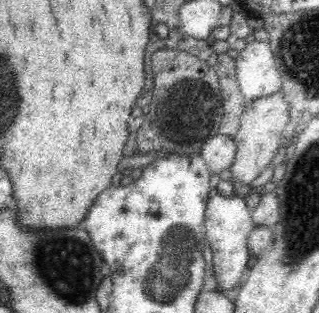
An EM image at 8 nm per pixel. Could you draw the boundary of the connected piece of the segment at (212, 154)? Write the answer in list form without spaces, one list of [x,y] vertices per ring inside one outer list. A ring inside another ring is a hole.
[[[217,134],[203,145],[200,154],[212,174],[220,174],[225,169],[230,170],[236,158],[236,143],[234,138]]]

